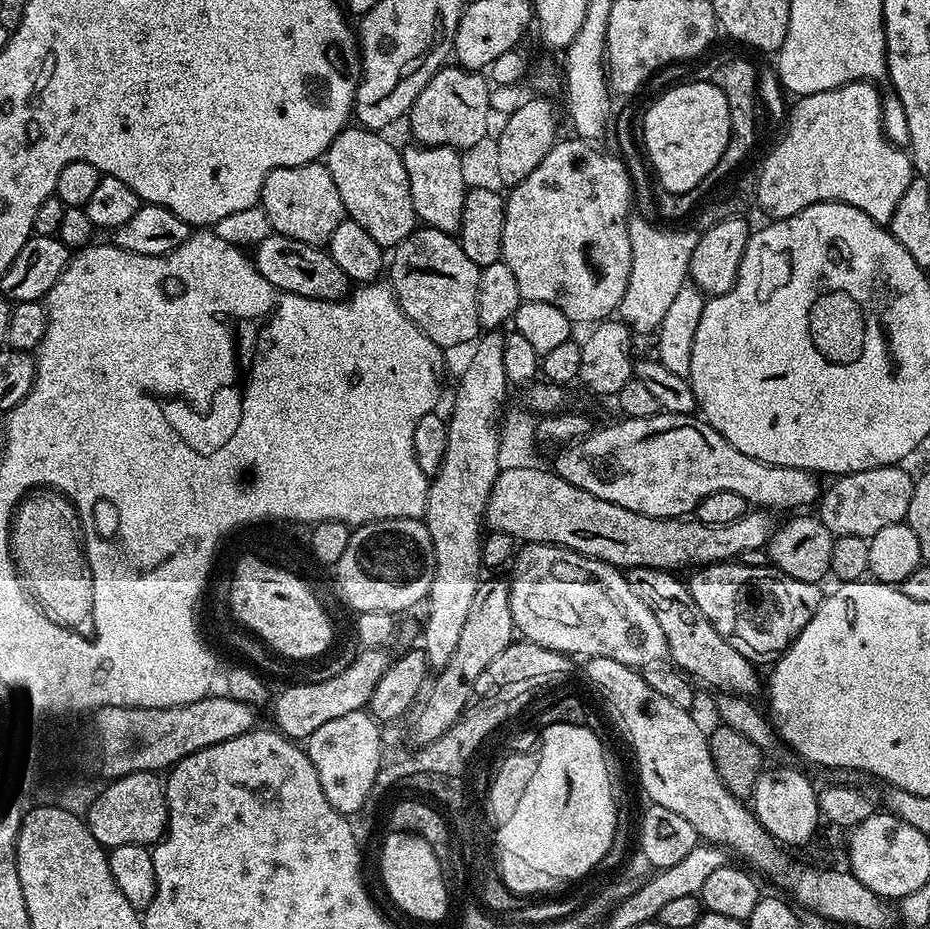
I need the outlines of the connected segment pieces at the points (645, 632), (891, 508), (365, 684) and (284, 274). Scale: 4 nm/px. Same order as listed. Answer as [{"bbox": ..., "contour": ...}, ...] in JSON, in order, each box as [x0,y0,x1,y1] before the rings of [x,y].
[{"bbox":[508,543,669,670],"contour":[[[525,543],[521,548],[514,556],[516,561],[512,564],[508,589],[512,621],[523,639],[546,646],[546,650],[565,652],[573,658],[614,658],[614,662],[622,662],[637,670],[655,668],[669,659],[666,634],[662,634],[662,626],[658,626],[654,610],[642,602],[639,591],[630,586],[621,569],[558,544]]]},{"bbox":[818,464,914,540],"contour":[[[891,464],[882,466],[874,470],[862,470],[861,472],[852,472],[849,476],[838,476],[831,481],[832,484],[823,489],[822,495],[818,501],[818,518],[826,530],[832,532],[833,537],[853,536],[863,540],[871,540],[878,530],[883,530],[885,526],[894,526],[903,524],[908,519],[910,510],[910,498],[914,494],[914,476],[908,473],[904,466]]]},{"bbox":[272,648,390,742],"contour":[[[365,648],[357,660],[352,660],[341,672],[328,676],[325,680],[316,680],[313,684],[292,684],[280,692],[276,701],[273,699],[272,716],[276,719],[275,727],[293,742],[304,742],[318,726],[331,722],[334,718],[343,718],[345,714],[365,711],[371,705],[374,686],[378,678],[388,668],[390,656],[379,648]]]},{"bbox":[254,234,350,300],"contour":[[[271,234],[254,248],[254,263],[258,274],[262,274],[270,286],[278,286],[278,290],[298,294],[302,298],[338,300],[350,292],[350,281],[342,266],[338,266],[323,247],[314,244]]]}]

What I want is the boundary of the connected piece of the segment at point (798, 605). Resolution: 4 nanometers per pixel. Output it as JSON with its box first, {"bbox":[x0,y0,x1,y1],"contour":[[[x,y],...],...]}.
{"bbox":[686,562,825,658],"contour":[[[725,562],[695,569],[689,576],[686,583],[698,610],[738,654],[749,658],[779,658],[802,634],[825,598],[820,584],[790,578],[775,566]]]}

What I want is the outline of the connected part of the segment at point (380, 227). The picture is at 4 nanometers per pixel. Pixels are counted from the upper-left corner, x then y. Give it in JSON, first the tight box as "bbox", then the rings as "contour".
{"bbox":[326,126,418,250],"contour":[[[349,126],[343,128],[334,138],[334,142],[328,147],[326,153],[326,165],[334,178],[334,183],[344,203],[344,211],[347,219],[358,222],[374,242],[378,242],[385,249],[391,250],[416,231],[418,221],[414,202],[410,198],[410,182],[406,174],[404,157],[401,149],[395,148],[390,141],[379,131],[363,126]]]}

